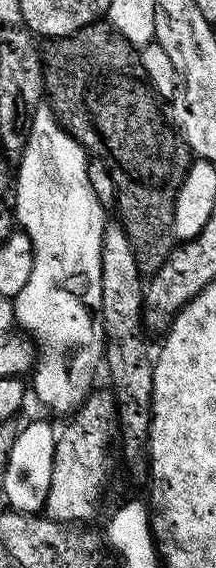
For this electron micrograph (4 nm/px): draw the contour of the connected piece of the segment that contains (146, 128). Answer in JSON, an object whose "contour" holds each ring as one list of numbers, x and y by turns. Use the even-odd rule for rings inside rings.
{"contour":[[106,20,81,27,67,37,56,37,46,42,43,54,43,88,49,108,66,133,71,134,88,154,102,158,116,170,120,169,130,181,118,180,116,208,118,218,129,235,139,272,150,277,167,261,175,243,172,232,176,197,193,162,193,153,170,120,163,118,161,98,147,76,140,50,131,45]]}

